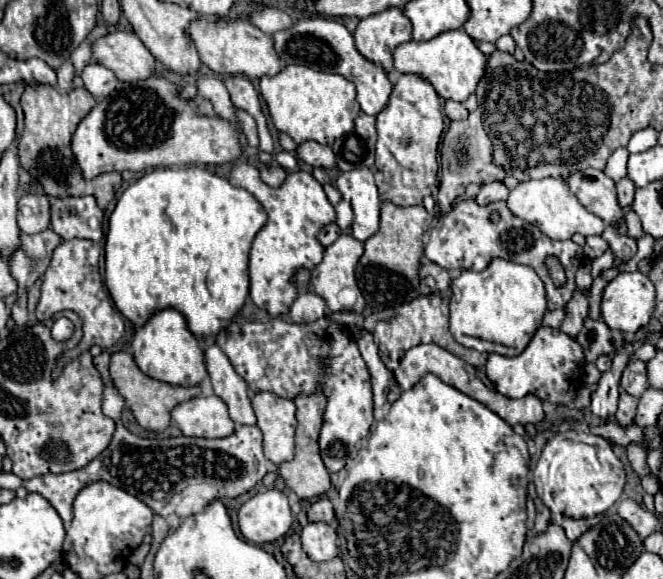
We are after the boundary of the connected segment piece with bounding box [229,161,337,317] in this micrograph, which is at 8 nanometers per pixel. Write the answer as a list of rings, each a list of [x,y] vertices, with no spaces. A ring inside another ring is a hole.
[[[249,161],[235,165],[229,173],[229,181],[235,187],[243,187],[251,191],[259,203],[265,207],[269,221],[269,229],[261,229],[253,241],[249,255],[249,277],[251,277],[251,299],[257,307],[265,309],[269,315],[285,315],[301,289],[293,281],[299,269],[313,269],[323,259],[323,245],[319,243],[319,231],[337,221],[335,207],[329,203],[321,183],[313,179],[307,171],[291,171],[287,173],[285,183],[279,189],[261,183],[259,169]]]

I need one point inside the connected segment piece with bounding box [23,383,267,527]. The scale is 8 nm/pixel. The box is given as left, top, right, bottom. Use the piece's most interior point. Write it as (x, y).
(182, 475)

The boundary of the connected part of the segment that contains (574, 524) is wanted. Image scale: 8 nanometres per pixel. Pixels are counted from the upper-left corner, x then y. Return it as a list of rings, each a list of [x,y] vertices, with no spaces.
[[[565,517],[561,519],[561,527],[565,529],[565,533],[571,541],[577,541],[593,525],[595,525],[593,519],[565,519]]]

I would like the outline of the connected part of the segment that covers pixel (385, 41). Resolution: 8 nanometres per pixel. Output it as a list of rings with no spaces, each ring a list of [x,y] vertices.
[[[391,7],[387,11],[361,19],[355,29],[357,51],[383,67],[385,73],[393,73],[393,51],[411,39],[411,23],[403,15],[403,9]]]

